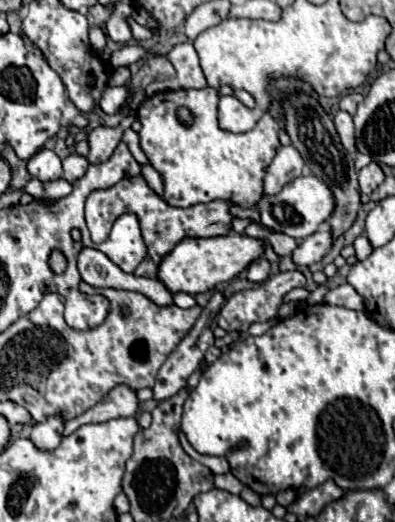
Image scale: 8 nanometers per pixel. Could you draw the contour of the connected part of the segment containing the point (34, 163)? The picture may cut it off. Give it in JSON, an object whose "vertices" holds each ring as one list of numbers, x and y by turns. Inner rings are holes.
{"vertices":[[40,149,28,163,28,171,34,179,56,181,62,177,62,161,50,149]]}

